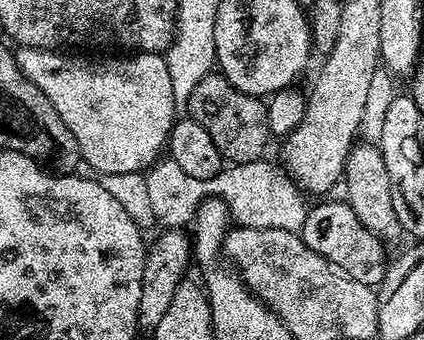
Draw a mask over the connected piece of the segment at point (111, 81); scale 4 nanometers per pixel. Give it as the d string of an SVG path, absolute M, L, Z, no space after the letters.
M27 46L16 51L17 66L37 85L39 92L43 92L43 96L47 96L47 100L51 100L51 104L55 108L55 112L59 112L63 124L67 124L67 128L71 128L71 136L75 136L75 140L79 144L79 152L83 161L91 164L94 172L97 174L114 174L115 172L135 172L139 174L148 171L162 157L163 147L168 143L169 133L179 114L179 111L177 111L179 110L179 103L171 92L171 72L167 72L164 57L161 54L134 53L132 56L109 56L106 62L92 62L89 58L68 58L65 54L68 53L36 50Z

